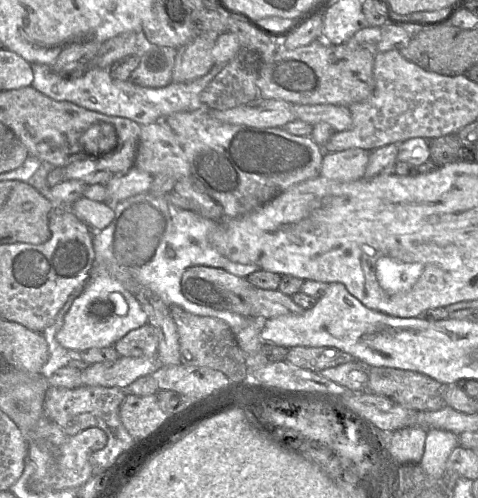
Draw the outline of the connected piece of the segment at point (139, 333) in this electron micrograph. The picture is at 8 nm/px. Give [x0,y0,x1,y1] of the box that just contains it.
[113,323,159,357]

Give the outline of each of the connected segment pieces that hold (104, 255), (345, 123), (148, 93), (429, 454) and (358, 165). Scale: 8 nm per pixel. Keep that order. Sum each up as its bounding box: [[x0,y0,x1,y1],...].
[[93,192,260,335],[294,104,352,132],[30,63,225,125],[420,429,459,480],[320,148,370,182]]

